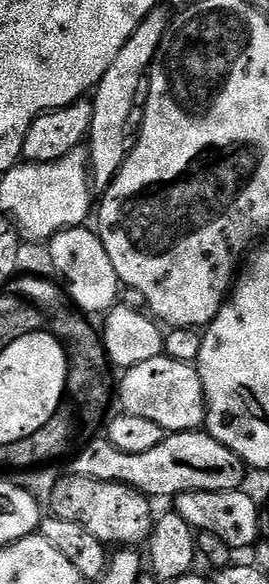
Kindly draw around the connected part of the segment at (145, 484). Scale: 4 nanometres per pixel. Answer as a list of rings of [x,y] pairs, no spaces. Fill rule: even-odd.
[[[191,429],[185,433],[168,433],[150,451],[143,455],[126,455],[118,451],[114,443],[106,439],[92,441],[72,461],[71,476],[98,479],[99,481],[117,481],[134,487],[149,499],[168,497],[175,499],[179,493],[194,491],[230,491],[241,488],[245,483],[246,466],[243,459],[230,447],[218,443],[206,431]]]

